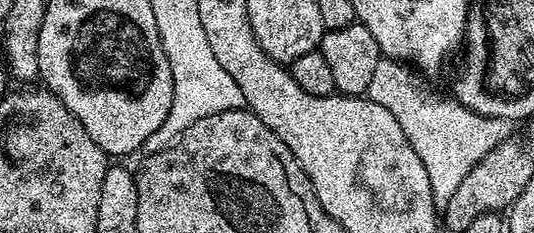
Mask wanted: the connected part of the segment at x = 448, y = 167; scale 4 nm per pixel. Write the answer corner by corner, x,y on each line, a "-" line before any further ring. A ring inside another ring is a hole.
381,57
377,61
377,70
374,71
373,78
369,80
366,98
372,99
377,105
382,105
384,109
389,109
389,113
393,113
393,118
397,121
397,125
401,125
409,145
413,145
413,153
421,157
421,165
425,165
425,173
429,173
433,201
436,208
441,209
449,201
449,197
453,197
453,192
457,190
457,185
461,185
463,178
497,145
512,138
513,123
510,119
478,115
450,98
430,99
426,89
415,78
417,78
416,72
408,64
401,63
398,59

